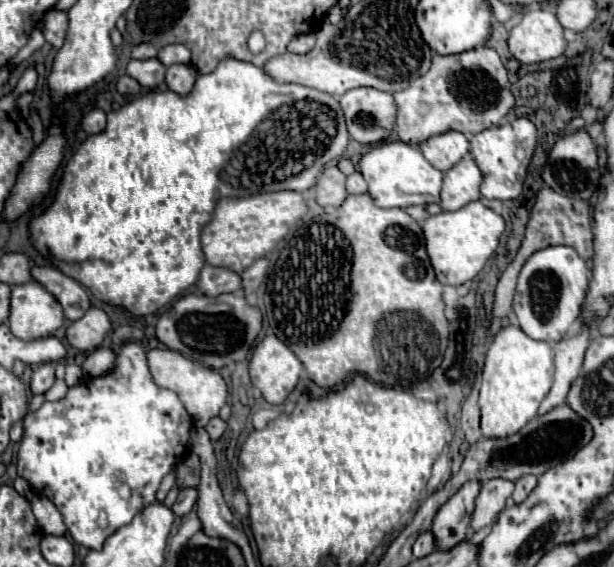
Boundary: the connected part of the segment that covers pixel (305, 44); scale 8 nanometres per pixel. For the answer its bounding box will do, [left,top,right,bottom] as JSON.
[288,33,314,55]

